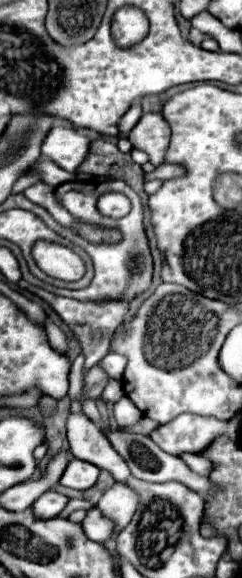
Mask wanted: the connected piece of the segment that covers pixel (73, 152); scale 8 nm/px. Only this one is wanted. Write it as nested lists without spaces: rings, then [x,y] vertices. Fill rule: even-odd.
[[[54,124],[42,142],[42,156],[66,172],[74,172],[88,154],[88,138],[66,124]]]

